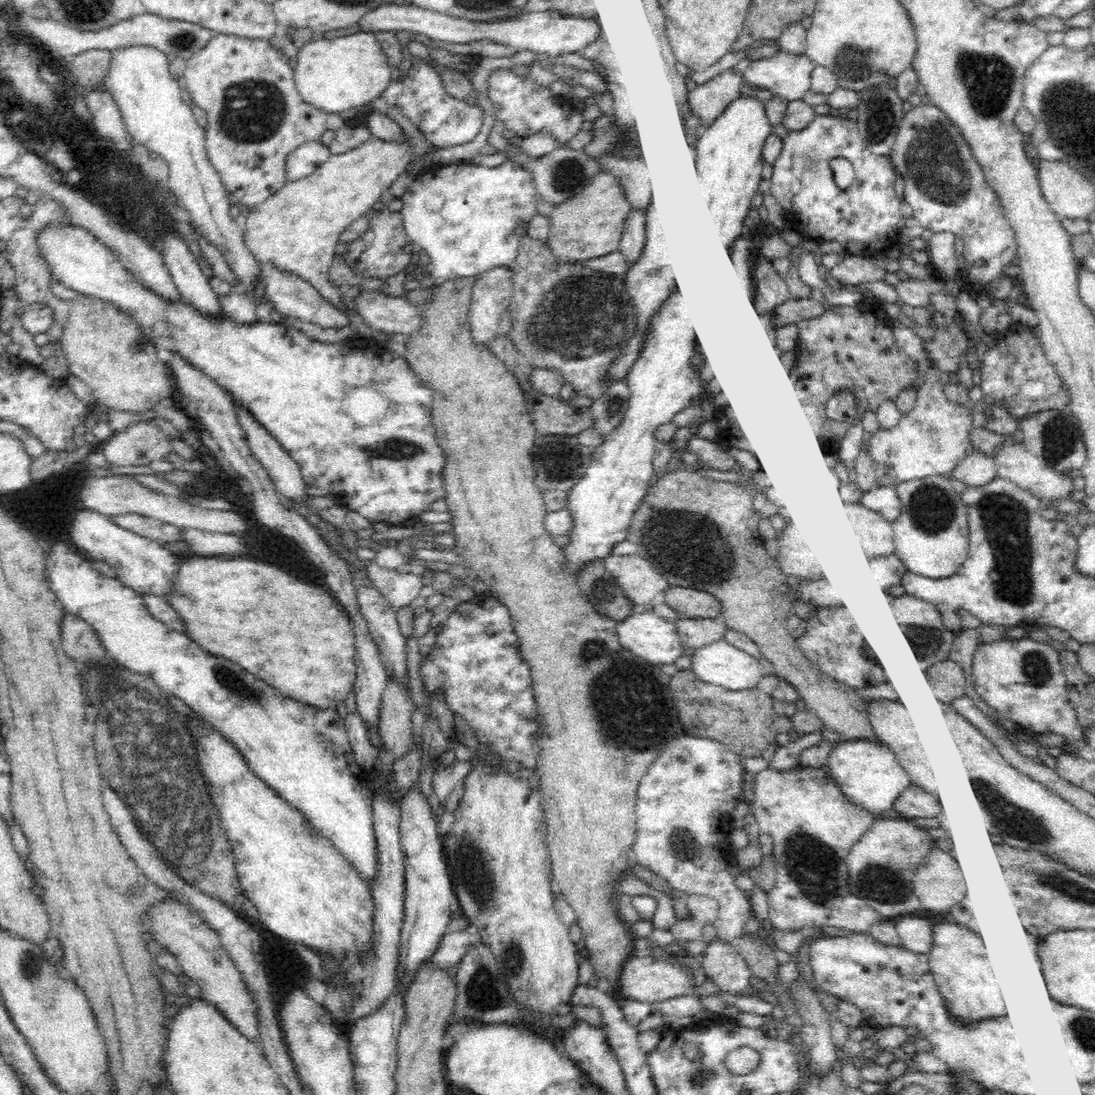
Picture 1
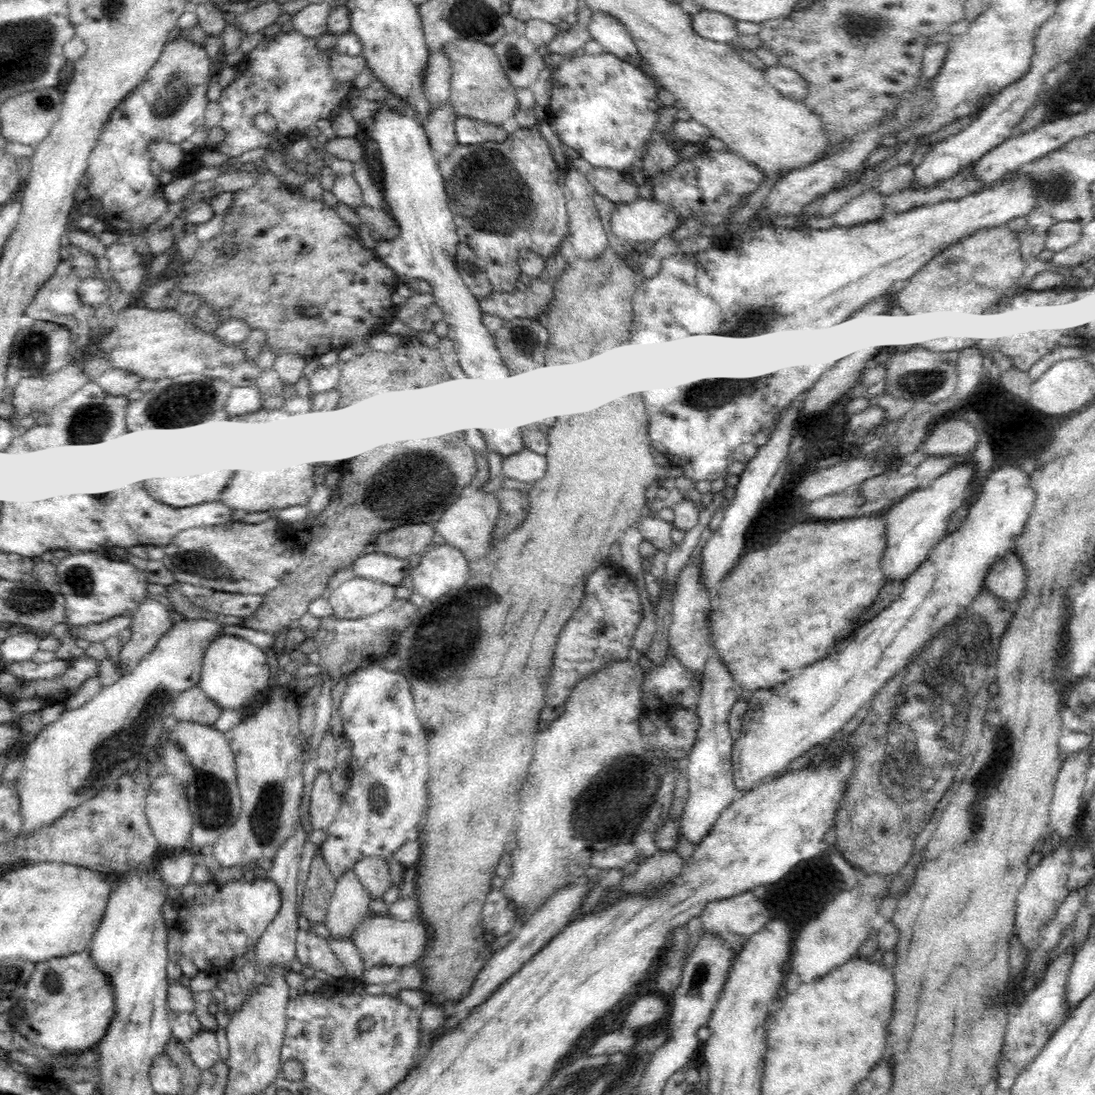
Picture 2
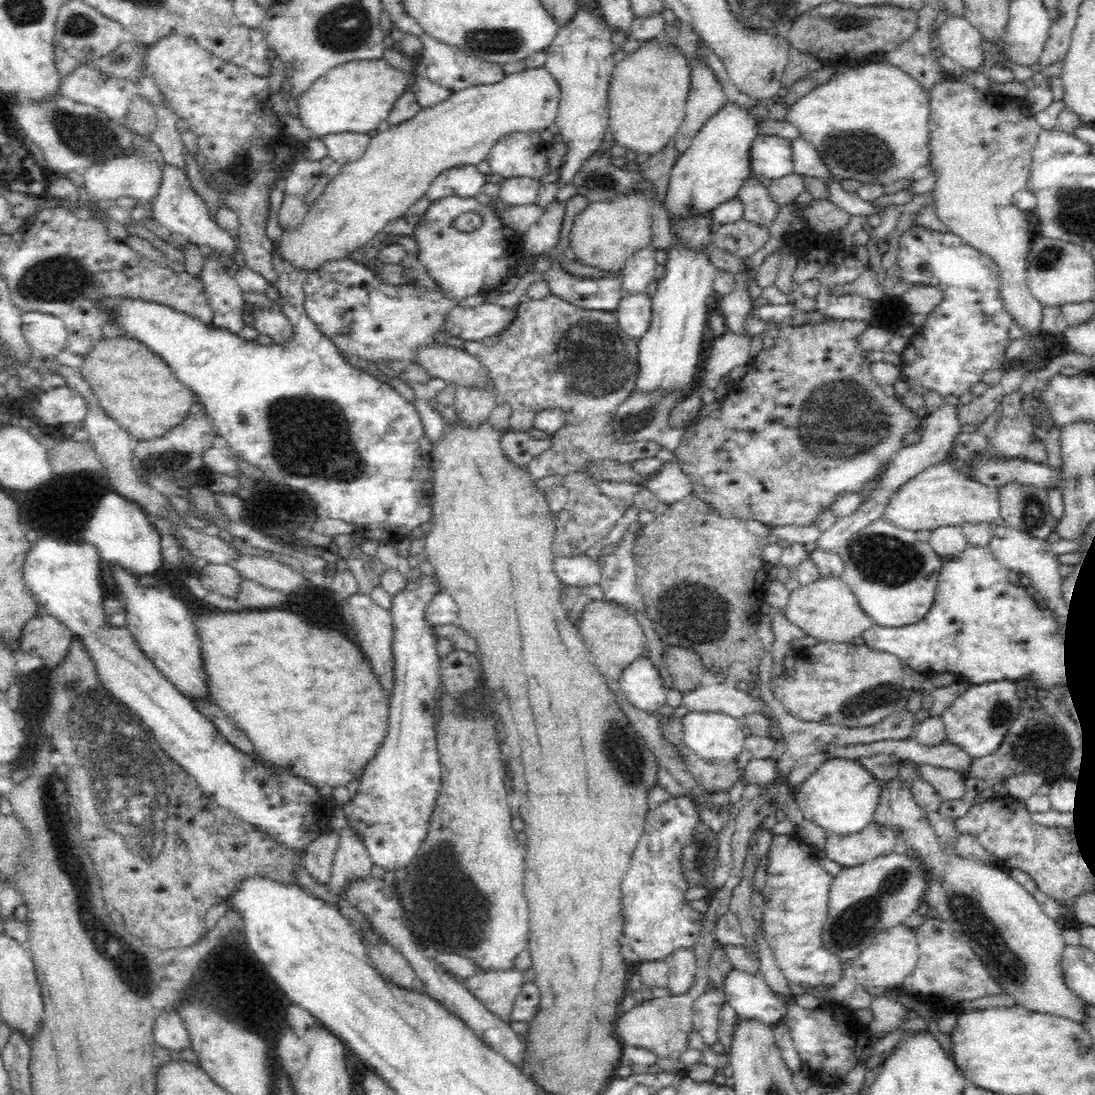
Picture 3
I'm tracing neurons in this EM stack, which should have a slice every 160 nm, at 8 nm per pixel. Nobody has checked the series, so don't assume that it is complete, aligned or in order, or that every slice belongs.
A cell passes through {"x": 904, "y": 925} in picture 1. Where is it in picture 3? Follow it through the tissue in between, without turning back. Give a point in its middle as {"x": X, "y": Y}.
{"x": 888, "y": 1012}

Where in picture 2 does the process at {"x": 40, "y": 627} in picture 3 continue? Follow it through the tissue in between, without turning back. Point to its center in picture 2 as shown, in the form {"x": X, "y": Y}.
{"x": 1005, "y": 580}

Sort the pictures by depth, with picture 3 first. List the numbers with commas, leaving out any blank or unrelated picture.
3, 2, 1

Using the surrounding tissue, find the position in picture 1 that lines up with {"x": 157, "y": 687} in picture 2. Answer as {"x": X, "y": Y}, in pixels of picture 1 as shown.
{"x": 981, "y": 780}

